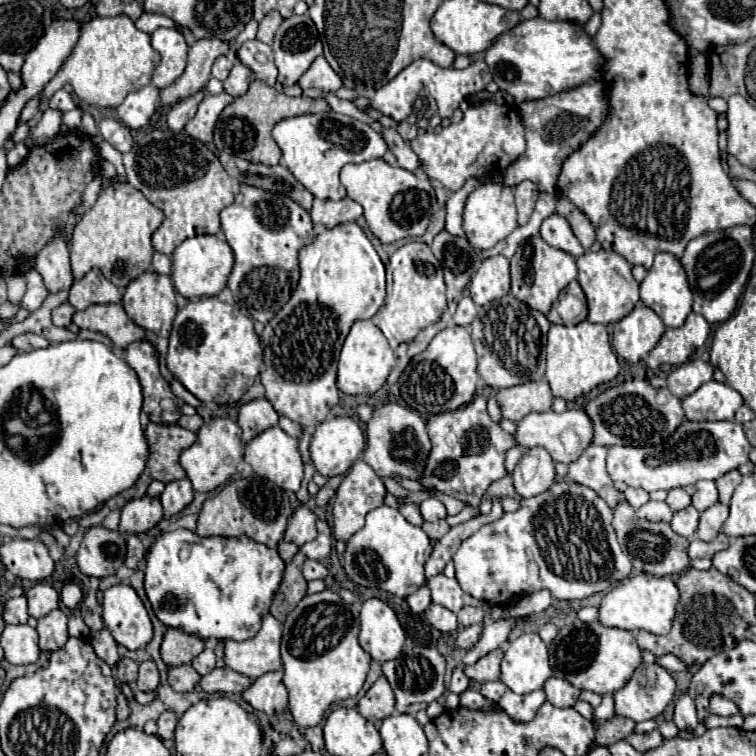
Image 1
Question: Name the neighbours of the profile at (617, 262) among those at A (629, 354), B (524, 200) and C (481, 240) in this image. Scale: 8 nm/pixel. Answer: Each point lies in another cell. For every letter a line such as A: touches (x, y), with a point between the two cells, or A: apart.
A: touches (626, 314)
B: apart
C: apart

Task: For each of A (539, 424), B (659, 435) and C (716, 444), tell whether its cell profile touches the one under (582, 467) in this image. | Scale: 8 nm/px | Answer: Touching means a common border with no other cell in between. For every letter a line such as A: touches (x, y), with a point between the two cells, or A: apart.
A: touches (580, 454)
B: touches (599, 445)
C: touches (606, 468)

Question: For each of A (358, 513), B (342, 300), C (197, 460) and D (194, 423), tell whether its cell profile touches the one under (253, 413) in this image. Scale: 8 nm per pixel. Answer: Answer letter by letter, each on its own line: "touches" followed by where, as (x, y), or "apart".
A: apart
B: touches (272, 405)
C: touches (241, 432)
D: apart

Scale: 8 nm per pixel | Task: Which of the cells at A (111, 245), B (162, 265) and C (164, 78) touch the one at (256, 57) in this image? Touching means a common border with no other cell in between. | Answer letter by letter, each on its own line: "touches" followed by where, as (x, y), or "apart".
A: apart
B: apart
C: apart

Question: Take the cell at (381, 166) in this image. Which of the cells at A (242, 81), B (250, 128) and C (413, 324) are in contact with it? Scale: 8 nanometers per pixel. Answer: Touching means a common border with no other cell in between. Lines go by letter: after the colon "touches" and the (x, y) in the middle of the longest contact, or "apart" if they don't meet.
A: apart
B: apart
C: touches (409, 239)

